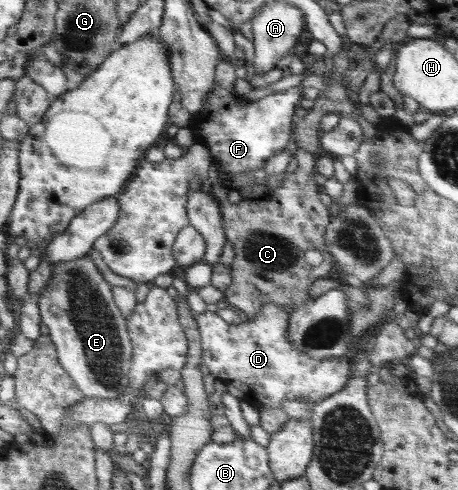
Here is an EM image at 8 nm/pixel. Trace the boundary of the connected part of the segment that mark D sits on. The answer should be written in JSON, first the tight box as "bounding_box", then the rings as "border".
{"bounding_box":[195,302,353,410],"border":[[[268,302],[263,304],[262,310],[259,311],[257,317],[254,320],[243,320],[240,326],[232,326],[232,324],[226,324],[222,318],[216,313],[211,311],[205,311],[201,314],[195,314],[195,321],[197,322],[197,329],[199,330],[199,335],[201,336],[201,347],[202,347],[202,358],[203,366],[205,370],[215,376],[216,379],[227,382],[232,380],[232,383],[237,385],[240,390],[244,392],[244,400],[249,402],[257,410],[267,409],[267,408],[282,408],[282,400],[288,398],[290,400],[298,400],[301,402],[313,402],[314,404],[322,402],[324,399],[328,398],[330,395],[335,395],[340,392],[345,387],[347,380],[351,378],[353,365],[346,356],[342,357],[331,357],[330,359],[316,360],[314,357],[306,356],[304,353],[300,352],[298,348],[291,344],[290,333],[288,333],[288,328],[290,328],[290,316],[293,309],[286,309],[285,307],[279,308],[278,304],[273,302]]]}

